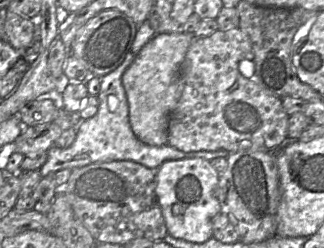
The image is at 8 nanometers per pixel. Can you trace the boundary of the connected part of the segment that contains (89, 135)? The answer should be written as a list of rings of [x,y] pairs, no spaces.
[[[130,51],[123,62],[112,72],[101,77],[101,90],[99,92],[99,110],[97,114],[83,122],[76,128],[76,138],[68,148],[52,146],[47,150],[47,160],[39,169],[43,177],[54,175],[62,169],[76,169],[93,163],[129,160],[139,163],[152,170],[157,170],[162,163],[170,160],[186,158],[203,158],[211,161],[215,158],[227,158],[230,153],[226,150],[182,152],[170,145],[151,146],[141,142],[133,133],[129,122],[129,106],[122,75],[135,58]]]

